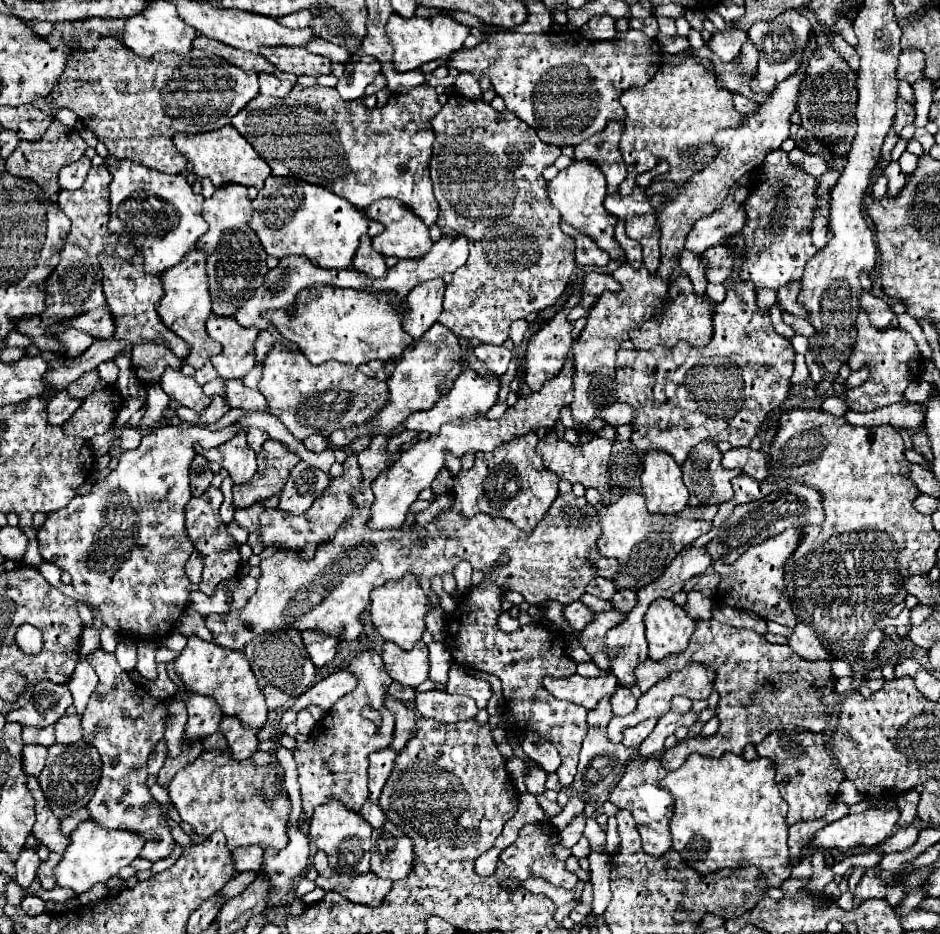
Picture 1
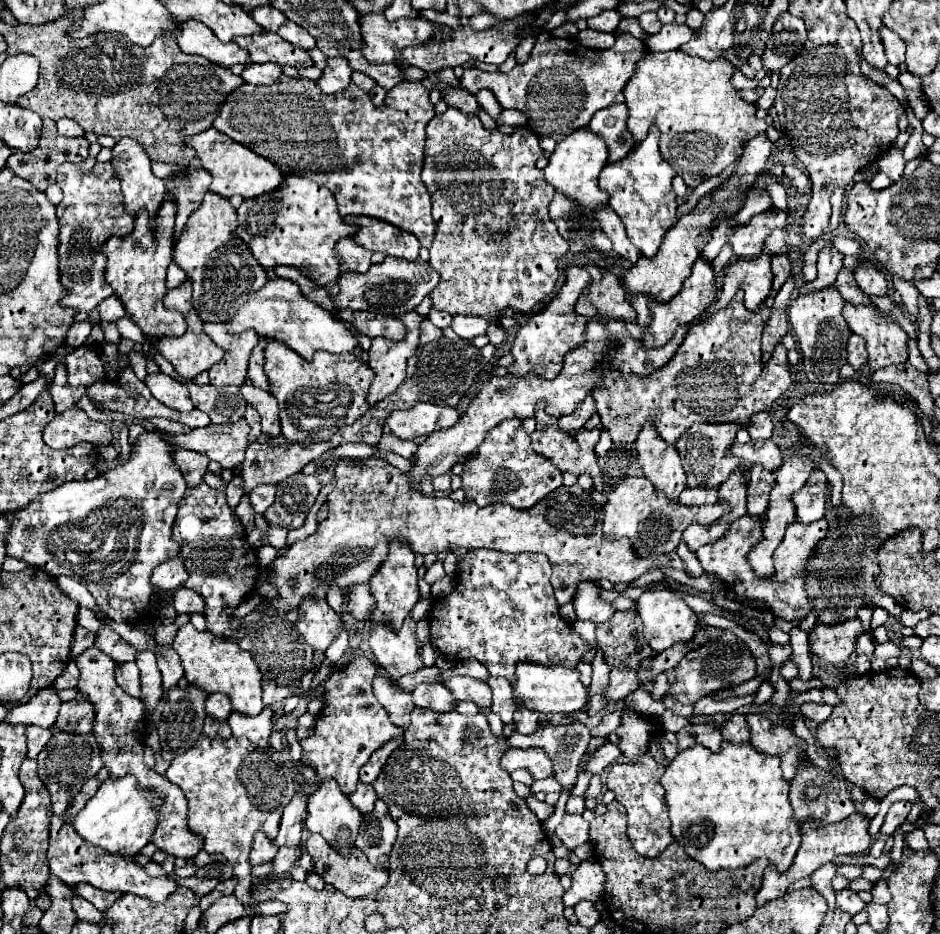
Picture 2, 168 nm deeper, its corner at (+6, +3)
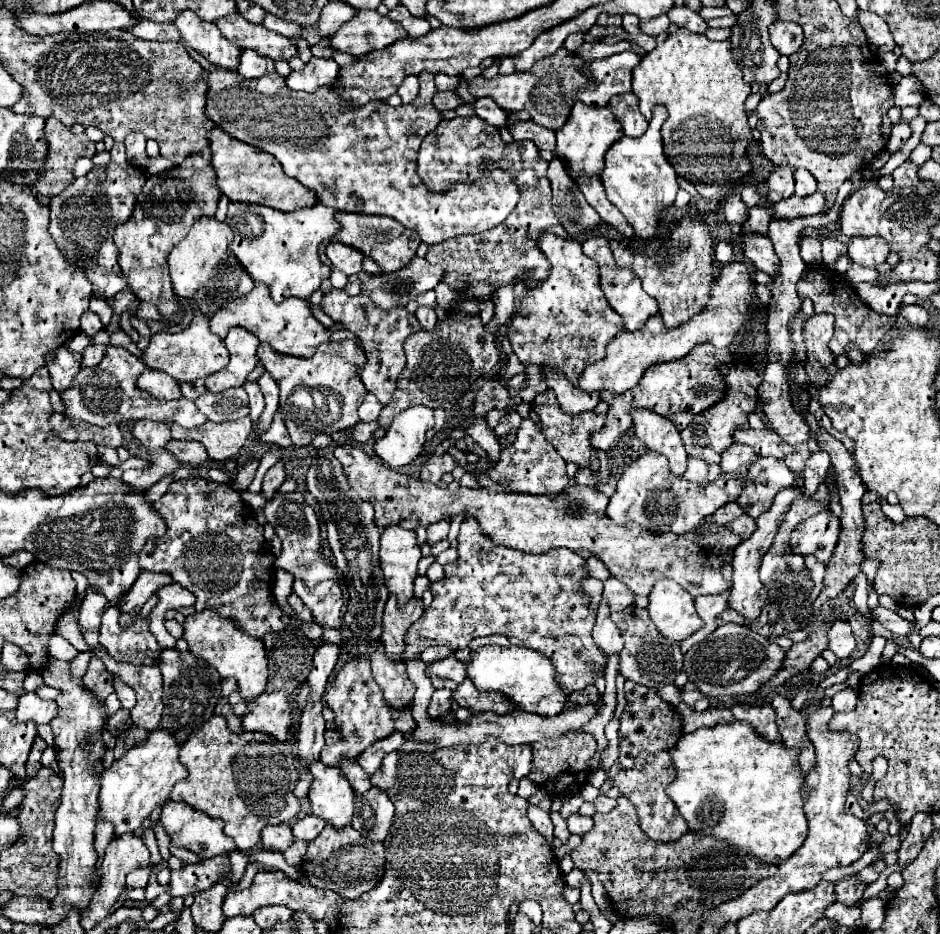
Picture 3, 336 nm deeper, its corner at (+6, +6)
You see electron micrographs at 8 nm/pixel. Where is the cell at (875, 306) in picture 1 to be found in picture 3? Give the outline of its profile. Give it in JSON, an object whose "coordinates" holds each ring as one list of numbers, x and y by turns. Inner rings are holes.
{"coordinates":[[872,236,872,238,852,238,848,242,848,256,860,264,860,266,870,266,876,268,878,264,886,262,890,254,890,248,884,238]]}

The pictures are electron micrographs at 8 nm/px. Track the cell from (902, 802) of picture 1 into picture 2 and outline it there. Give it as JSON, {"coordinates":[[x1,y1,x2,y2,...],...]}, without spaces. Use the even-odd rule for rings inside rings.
{"coordinates":[[898,801,898,803,894,803,890,807,890,811,886,813,886,817,884,817,884,825,882,825,880,833,892,835,902,823,906,823,906,817,908,817,910,809,912,809,910,801]]}

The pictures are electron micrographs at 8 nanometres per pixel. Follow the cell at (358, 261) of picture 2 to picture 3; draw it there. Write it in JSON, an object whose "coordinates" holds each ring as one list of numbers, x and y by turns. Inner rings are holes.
{"coordinates":[[332,240,326,246,326,256,332,262,332,266,338,268,338,270,342,270,346,276,358,274,362,270,362,258,364,256,356,248,340,244,338,240]]}

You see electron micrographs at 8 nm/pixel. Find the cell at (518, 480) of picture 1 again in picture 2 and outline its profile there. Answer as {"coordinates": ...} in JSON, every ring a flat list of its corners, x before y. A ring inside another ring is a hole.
{"coordinates":[[508,419,494,427,478,447,478,453,464,461,462,489,466,501,474,501,478,507,486,507,488,503,508,503,514,509,524,511,560,485,562,473,532,449,530,435,522,429,520,419]]}

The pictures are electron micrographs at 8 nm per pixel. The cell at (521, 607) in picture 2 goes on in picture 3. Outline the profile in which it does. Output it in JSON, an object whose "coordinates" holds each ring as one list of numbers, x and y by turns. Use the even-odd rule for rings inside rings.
{"coordinates":[[466,518,458,534,458,560,444,566,444,578,432,584,434,600,424,610,420,620,408,628,408,640,404,648,404,662,420,658,422,650,428,646,448,646,450,650,466,648,476,636,502,634,514,646,532,648,544,652,554,664,555,678,560,688,568,694,584,690,588,684,594,684,596,674,606,672,608,658,592,640,592,628,596,612,590,610,590,600,584,596,580,580,588,576,586,558,578,556,572,550,556,548,544,554,528,554,516,548,506,548,492,544,488,536,480,532,476,518]]}

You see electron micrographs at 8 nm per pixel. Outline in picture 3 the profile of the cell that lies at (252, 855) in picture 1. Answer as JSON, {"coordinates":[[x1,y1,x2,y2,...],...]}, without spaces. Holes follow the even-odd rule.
{"coordinates":[[288,824,266,826,262,830,262,844,266,850,284,852,286,848,292,846,292,842,294,842,294,836,292,836,292,828]]}

